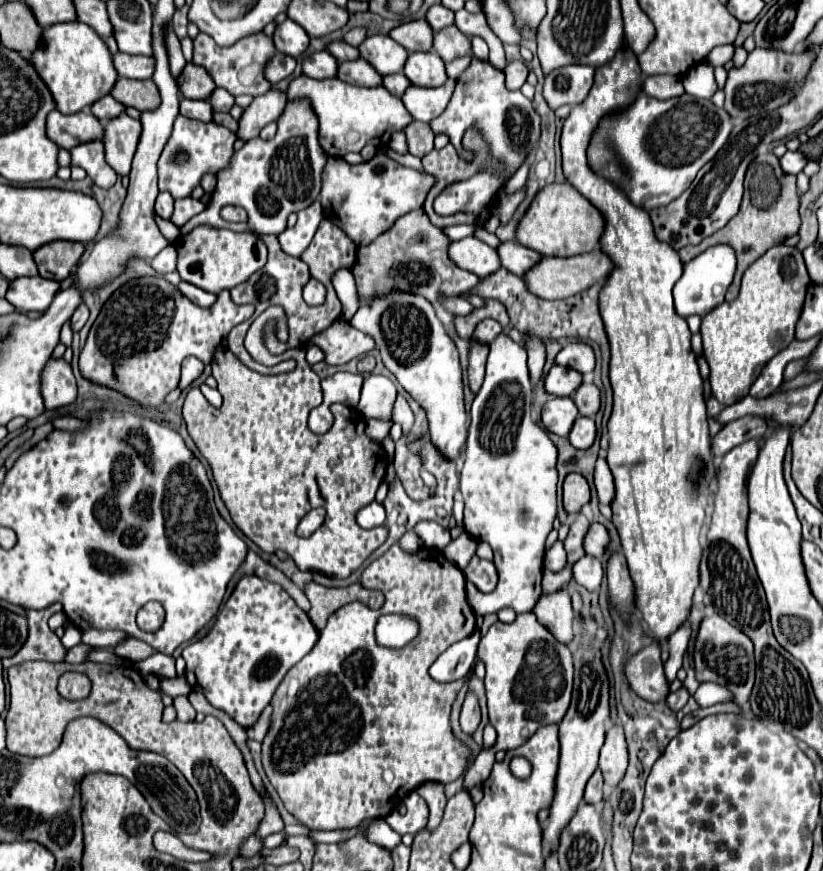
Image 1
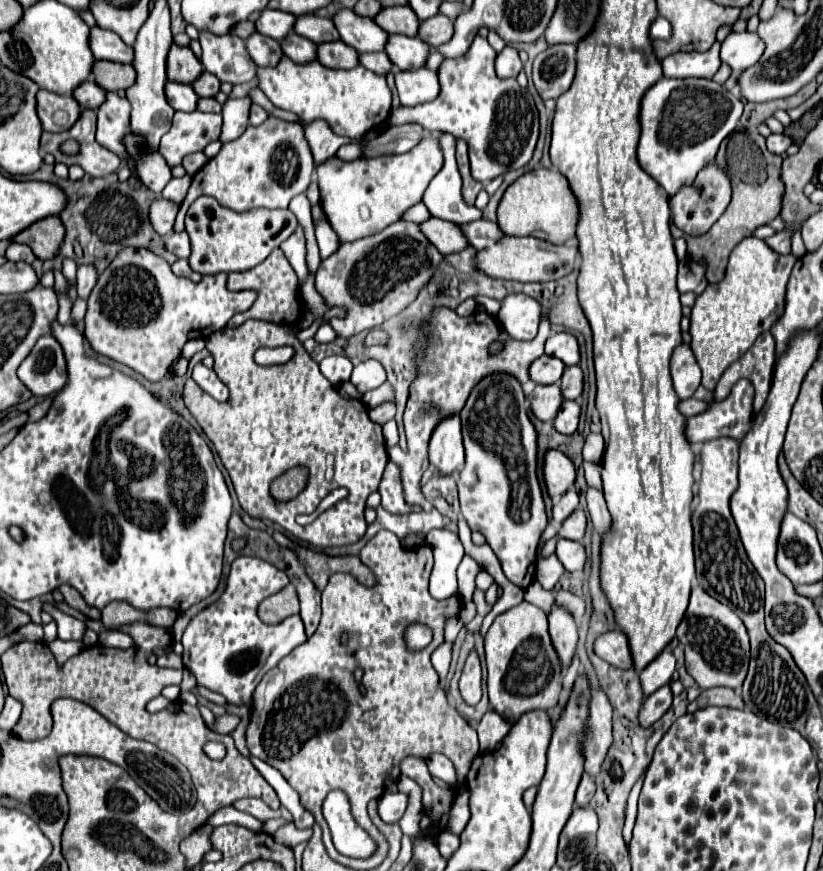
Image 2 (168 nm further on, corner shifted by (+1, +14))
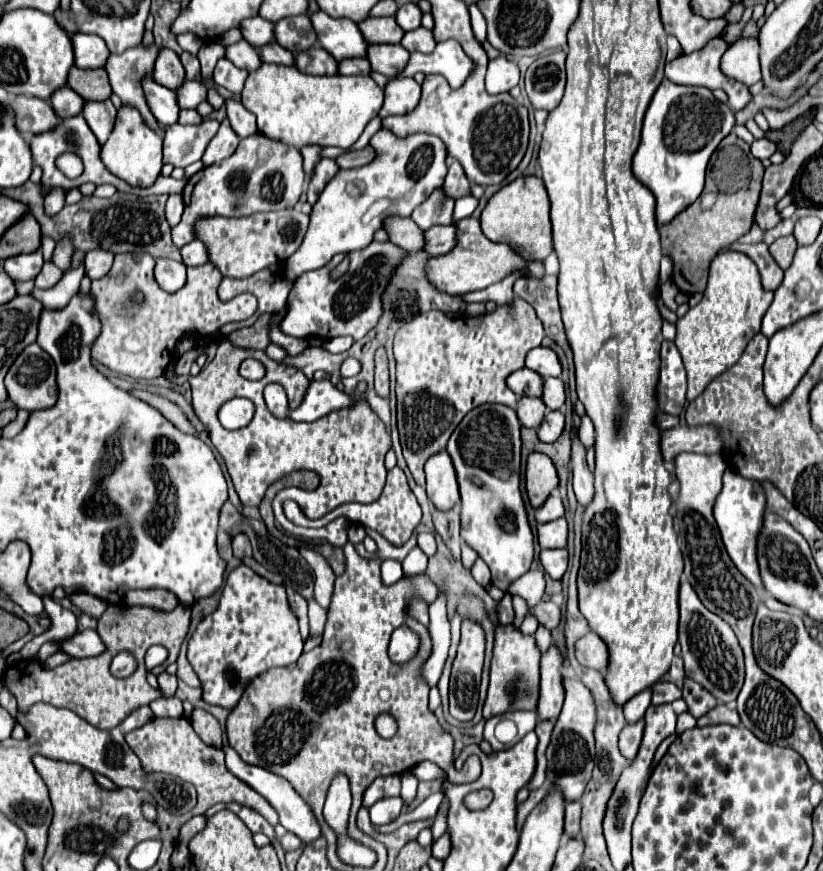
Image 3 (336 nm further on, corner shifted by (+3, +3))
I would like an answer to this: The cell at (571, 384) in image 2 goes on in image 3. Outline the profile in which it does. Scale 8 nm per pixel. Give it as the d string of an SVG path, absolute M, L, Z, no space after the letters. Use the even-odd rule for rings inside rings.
M548 377L544 379L544 395L542 401L548 409L560 409L566 403L566 385L562 379Z

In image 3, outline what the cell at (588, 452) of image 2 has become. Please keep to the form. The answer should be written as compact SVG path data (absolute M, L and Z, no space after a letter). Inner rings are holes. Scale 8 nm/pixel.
M588 415L582 417L582 425L578 429L578 437L580 437L580 443L584 443L584 449L594 447L594 425L592 425Z

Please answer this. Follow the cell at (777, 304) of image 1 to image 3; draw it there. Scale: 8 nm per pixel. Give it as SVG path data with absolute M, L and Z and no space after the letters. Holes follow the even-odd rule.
M722 251L710 265L710 279L702 301L676 323L676 347L688 371L688 401L696 399L706 385L728 371L744 353L748 341L760 333L762 315L774 299L772 291L764 291L756 263L738 251Z

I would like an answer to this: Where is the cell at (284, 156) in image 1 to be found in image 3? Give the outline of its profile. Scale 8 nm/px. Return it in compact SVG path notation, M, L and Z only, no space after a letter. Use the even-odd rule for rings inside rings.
M250 135L248 139L242 139L238 149L234 151L234 155L230 155L228 159L214 163L212 167L204 167L200 173L192 175L184 187L184 215L182 221L172 227L172 243L176 243L176 247L182 247L186 243L190 243L194 239L194 221L198 217L206 217L206 215L222 215L222 217L248 217L252 213L260 213L260 211L280 211L280 209L292 209L300 195L304 191L304 171L302 171L302 155L300 149L296 147L288 147L286 143L280 141L272 141L266 139L266 135Z

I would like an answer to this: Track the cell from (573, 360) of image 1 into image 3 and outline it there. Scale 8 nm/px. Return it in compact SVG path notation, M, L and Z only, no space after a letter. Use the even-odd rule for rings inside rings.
M536 347L526 357L526 367L540 373L542 377L560 377L562 375L562 363L550 347Z

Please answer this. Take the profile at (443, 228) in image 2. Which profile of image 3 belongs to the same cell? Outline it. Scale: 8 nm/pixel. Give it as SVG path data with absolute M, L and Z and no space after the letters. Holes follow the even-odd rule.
M392 217L384 221L384 229L390 233L390 241L406 251L422 251L424 249L424 231L412 223L412 219Z

